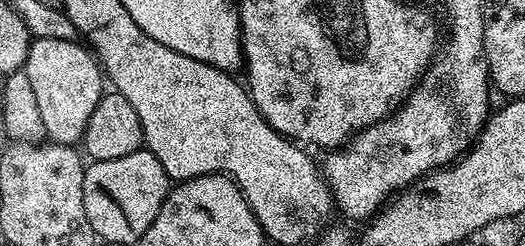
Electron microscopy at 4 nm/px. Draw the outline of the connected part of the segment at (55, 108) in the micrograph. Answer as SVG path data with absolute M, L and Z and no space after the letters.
M36 38L29 48L25 69L37 96L44 135L63 146L82 143L89 116L93 116L93 108L105 93L105 75L92 51L69 38Z

